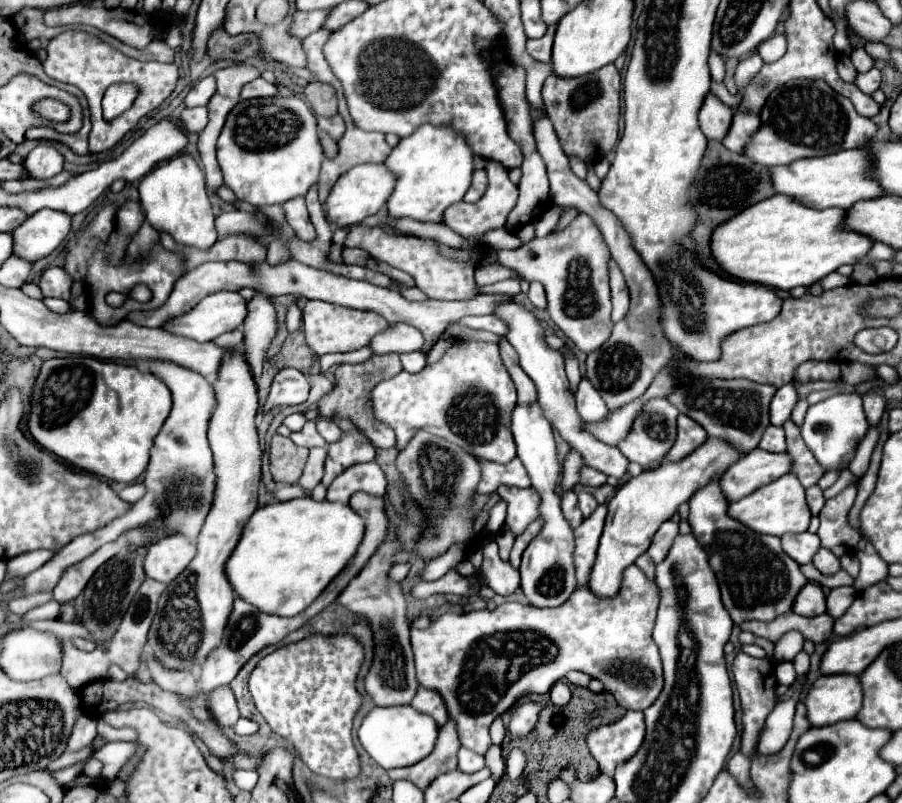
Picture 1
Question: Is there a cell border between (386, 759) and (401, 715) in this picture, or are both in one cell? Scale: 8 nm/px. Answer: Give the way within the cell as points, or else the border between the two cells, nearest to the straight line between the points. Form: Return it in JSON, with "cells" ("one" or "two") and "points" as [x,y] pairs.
{"cells":"one","points":[[400,737]]}

